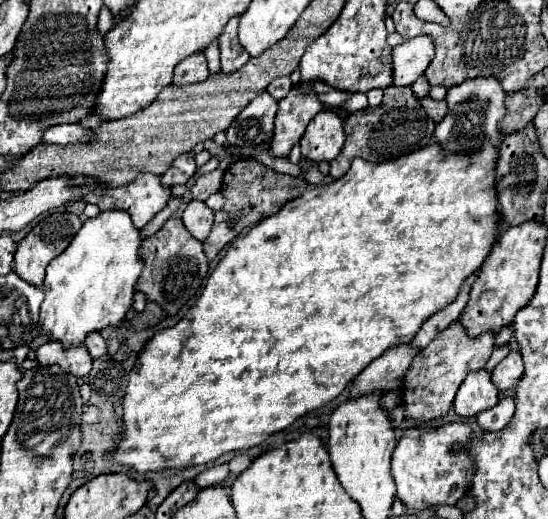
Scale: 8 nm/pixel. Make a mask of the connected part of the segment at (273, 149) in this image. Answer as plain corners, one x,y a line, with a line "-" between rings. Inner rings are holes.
294,85
290,93
278,101
276,129
270,143
270,153
274,157
286,157
290,147
300,141
310,119
322,109
312,87

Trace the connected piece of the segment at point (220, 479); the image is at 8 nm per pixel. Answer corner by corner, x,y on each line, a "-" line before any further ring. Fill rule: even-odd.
222,463
222,465
214,465
210,469
206,469
204,473
200,473
194,481
196,485
200,487
208,487
208,485
220,485
224,483
224,479
230,475
230,469
228,469
228,463

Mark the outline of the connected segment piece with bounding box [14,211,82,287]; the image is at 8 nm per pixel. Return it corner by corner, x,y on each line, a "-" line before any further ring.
56,211
56,213
50,213
46,217
42,217
34,227
32,231
18,243
18,249
16,249
16,255
14,255
14,271
18,275
24,277
24,281
30,281
32,285
40,287
42,281
44,281
44,271
46,271
46,265
58,257
72,241
72,237
76,235
76,231
80,229
80,219
78,215
70,213
70,211

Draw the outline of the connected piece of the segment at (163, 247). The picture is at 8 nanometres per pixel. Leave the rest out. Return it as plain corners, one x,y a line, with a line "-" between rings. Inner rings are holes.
170,217
156,235
144,239
140,255
146,261
146,267
136,289
144,291
148,301
156,301
168,315
176,315
178,309
200,291
208,273
208,259
202,243
188,233
180,217

